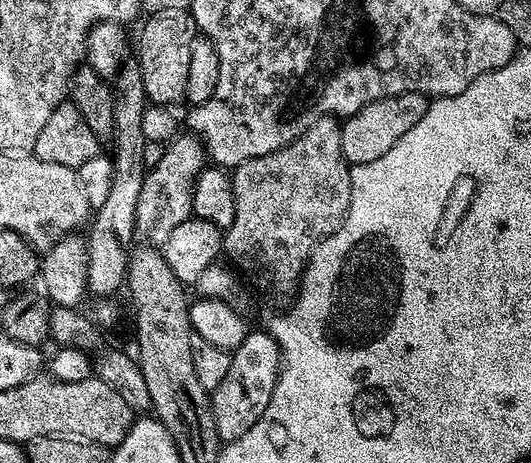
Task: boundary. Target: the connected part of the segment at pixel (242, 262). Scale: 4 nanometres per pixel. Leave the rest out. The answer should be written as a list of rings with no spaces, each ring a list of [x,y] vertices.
[[[325,119],[310,127],[297,141],[272,154],[250,158],[235,166],[231,174],[236,200],[234,223],[224,235],[223,252],[232,256],[231,264],[252,280],[252,285],[268,301],[280,307],[291,306],[300,292],[300,280],[312,253],[326,238],[336,233],[344,223],[352,198],[352,169],[344,157],[340,125]]]

